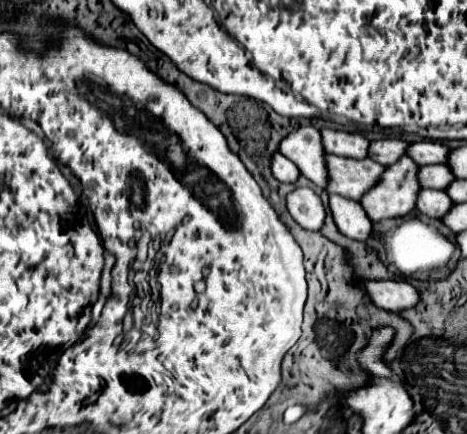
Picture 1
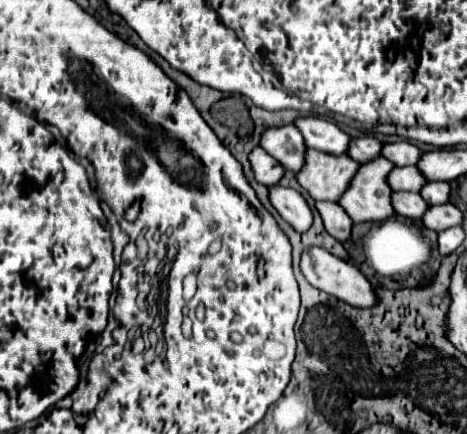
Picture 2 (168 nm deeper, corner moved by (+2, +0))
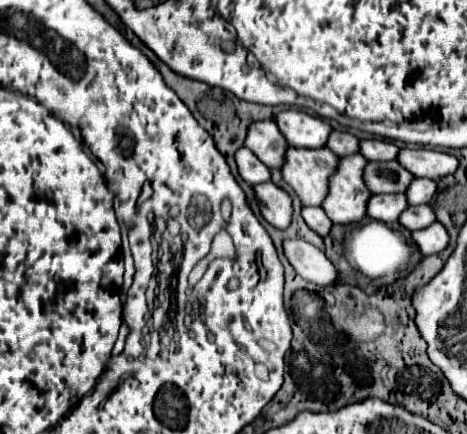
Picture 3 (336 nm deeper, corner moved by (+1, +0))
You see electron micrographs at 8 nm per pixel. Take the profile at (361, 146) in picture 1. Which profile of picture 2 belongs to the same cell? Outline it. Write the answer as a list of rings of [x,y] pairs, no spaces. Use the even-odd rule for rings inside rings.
[[[299,117],[295,119],[295,127],[301,131],[309,149],[317,149],[323,153],[345,153],[347,143],[351,139],[335,123],[317,117]]]

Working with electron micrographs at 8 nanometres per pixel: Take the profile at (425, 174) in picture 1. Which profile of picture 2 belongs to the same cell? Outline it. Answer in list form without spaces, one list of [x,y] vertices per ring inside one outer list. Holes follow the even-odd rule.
[[[393,167],[387,175],[387,185],[391,187],[391,191],[419,191],[423,183],[427,181],[423,179],[423,175],[419,175],[417,167]]]

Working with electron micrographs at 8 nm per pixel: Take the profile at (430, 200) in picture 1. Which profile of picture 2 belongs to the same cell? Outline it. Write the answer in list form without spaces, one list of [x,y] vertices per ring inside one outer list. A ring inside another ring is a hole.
[[[391,193],[391,205],[395,215],[403,215],[409,219],[421,219],[423,211],[429,207],[423,203],[423,197],[419,193]]]

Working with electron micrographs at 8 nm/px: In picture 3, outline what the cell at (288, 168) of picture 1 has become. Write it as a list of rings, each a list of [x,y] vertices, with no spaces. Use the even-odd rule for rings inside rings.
[[[246,147],[236,151],[236,163],[238,163],[240,177],[246,183],[258,185],[258,183],[270,181],[270,169],[264,167],[264,163],[260,163],[260,159],[252,151],[248,151]]]

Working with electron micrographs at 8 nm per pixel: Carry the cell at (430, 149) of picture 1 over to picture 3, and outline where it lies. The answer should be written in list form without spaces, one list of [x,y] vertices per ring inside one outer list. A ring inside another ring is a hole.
[[[366,139],[360,143],[360,151],[368,161],[394,161],[400,153],[400,147],[396,147],[390,141],[380,139]]]

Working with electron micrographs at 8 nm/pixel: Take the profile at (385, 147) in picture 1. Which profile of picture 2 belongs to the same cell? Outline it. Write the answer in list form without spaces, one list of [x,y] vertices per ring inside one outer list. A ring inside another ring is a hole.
[[[359,137],[359,139],[351,139],[349,147],[347,147],[347,155],[351,159],[355,159],[357,163],[367,163],[373,157],[377,157],[381,151],[381,143],[373,137]]]

